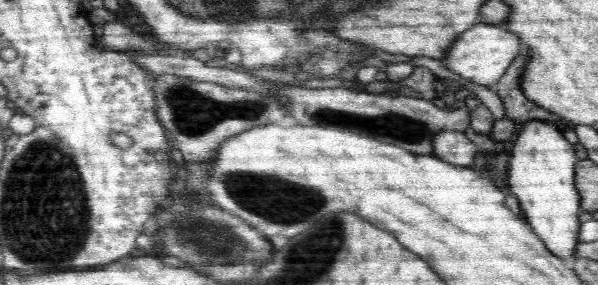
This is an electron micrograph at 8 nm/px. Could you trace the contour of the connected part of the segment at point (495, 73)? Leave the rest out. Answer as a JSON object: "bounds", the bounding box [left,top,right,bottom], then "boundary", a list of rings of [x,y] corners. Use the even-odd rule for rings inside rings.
{"bounds":[444,22,523,87],"boundary":[[[479,22],[468,27],[444,52],[444,65],[462,78],[481,86],[493,87],[523,50],[521,40],[506,28]]]}

